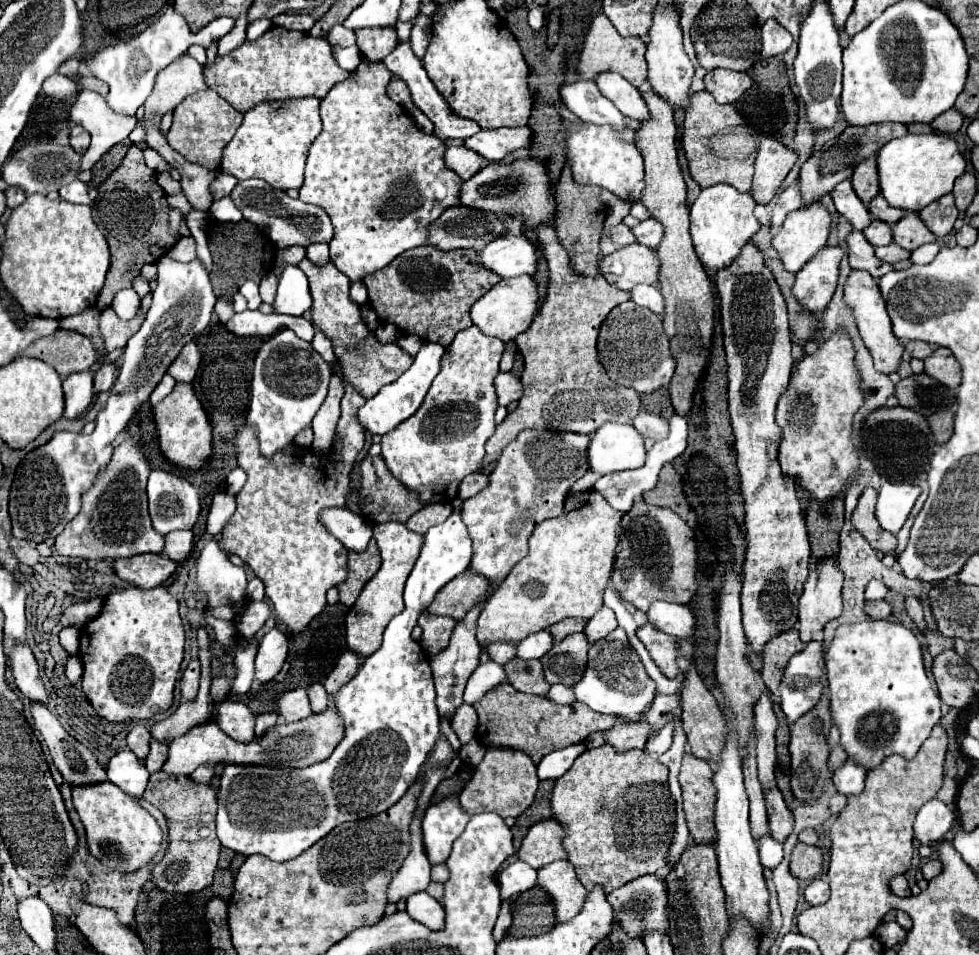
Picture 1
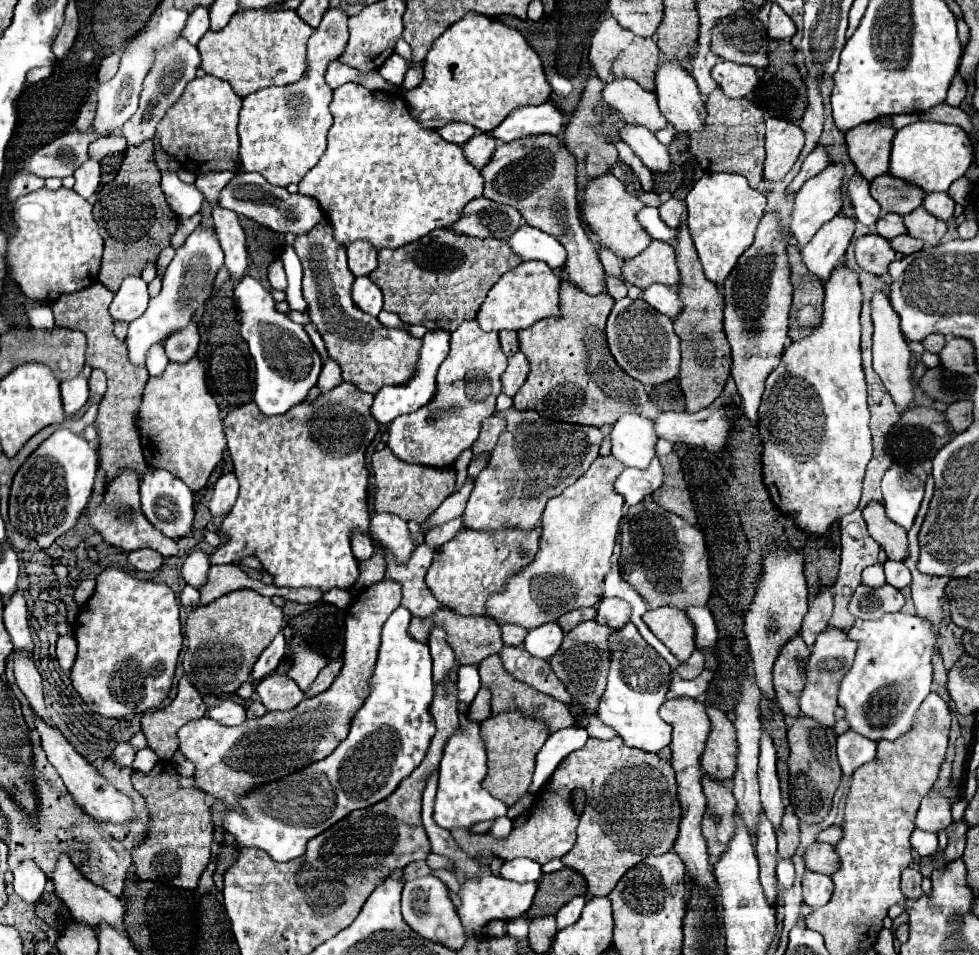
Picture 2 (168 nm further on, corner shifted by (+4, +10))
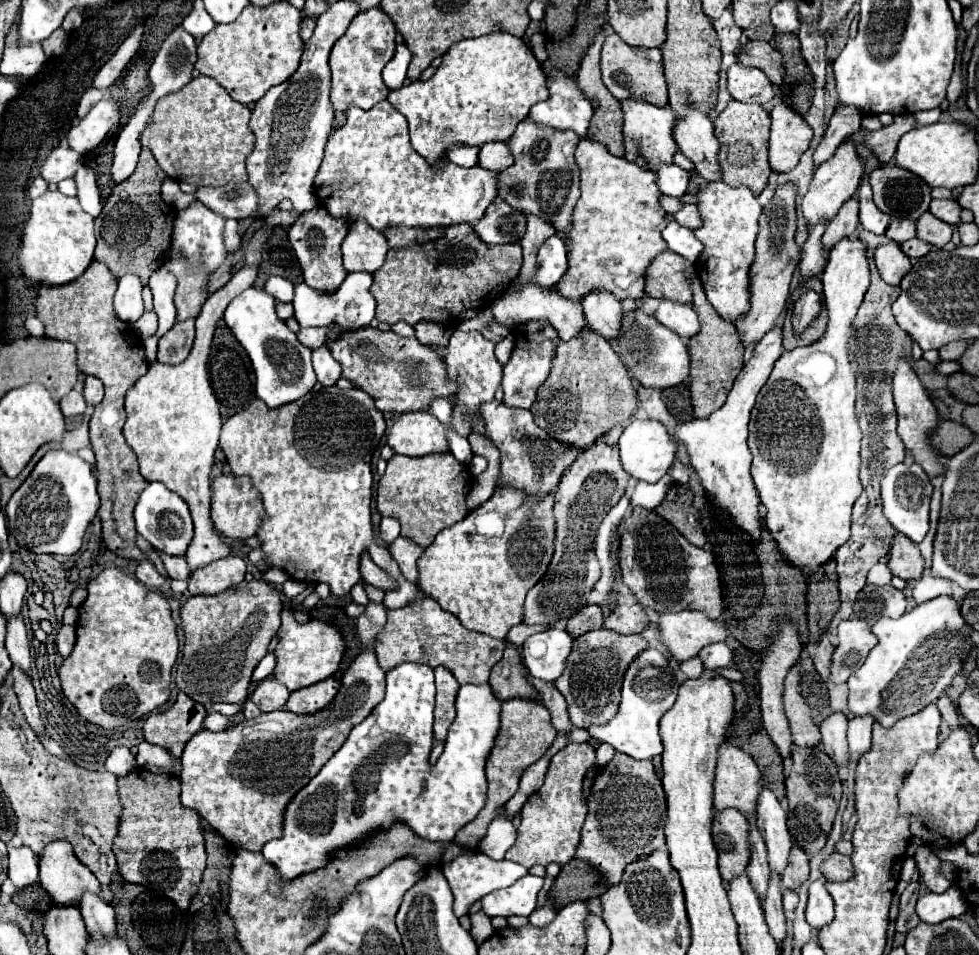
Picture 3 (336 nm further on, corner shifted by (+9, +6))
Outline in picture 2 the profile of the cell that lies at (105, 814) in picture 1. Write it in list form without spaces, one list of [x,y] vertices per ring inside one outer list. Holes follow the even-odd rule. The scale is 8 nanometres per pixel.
[[[33,714],[35,718],[35,726],[37,726],[37,732],[41,736],[41,746],[49,758],[49,762],[57,768],[57,772],[61,774],[67,790],[71,792],[73,800],[95,820],[107,820],[107,822],[113,822],[113,824],[123,824],[127,826],[131,822],[131,818],[135,816],[135,810],[133,810],[133,802],[129,796],[117,792],[103,776],[97,774],[97,770],[65,740],[65,736],[61,734],[61,730],[53,728],[51,724],[47,724],[45,720],[41,720],[37,714]]]

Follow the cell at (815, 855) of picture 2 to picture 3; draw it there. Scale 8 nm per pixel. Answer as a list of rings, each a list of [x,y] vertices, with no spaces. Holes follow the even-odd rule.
[[[834,852],[820,864],[820,870],[828,882],[844,882],[852,876],[852,862],[848,856]]]

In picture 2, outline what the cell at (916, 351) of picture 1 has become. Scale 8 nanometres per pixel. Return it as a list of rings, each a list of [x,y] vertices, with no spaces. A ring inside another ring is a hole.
[[[931,334],[931,336],[927,336],[925,340],[923,340],[923,346],[925,346],[925,350],[929,350],[929,352],[941,352],[943,350],[943,346],[945,346],[945,336],[941,336],[941,334]]]

